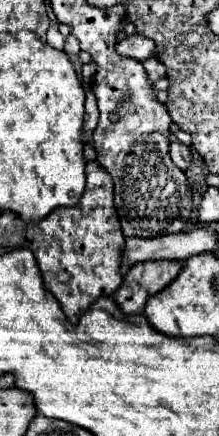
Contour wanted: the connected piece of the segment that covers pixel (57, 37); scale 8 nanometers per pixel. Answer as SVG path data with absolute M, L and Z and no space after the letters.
M51 26L51 28L47 30L47 44L51 44L51 46L57 48L57 50L63 50L63 42L65 42L65 38L63 38L63 34L57 30L57 26Z

